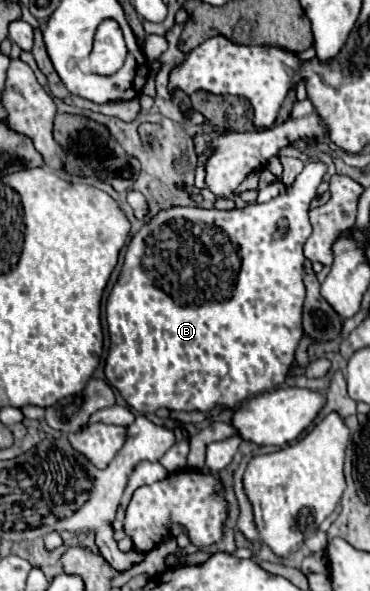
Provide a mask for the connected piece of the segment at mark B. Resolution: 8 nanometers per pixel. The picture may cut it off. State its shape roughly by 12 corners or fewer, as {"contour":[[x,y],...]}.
{"contour":[[328,166],[134,234],[106,304],[142,414],[284,382]]}

